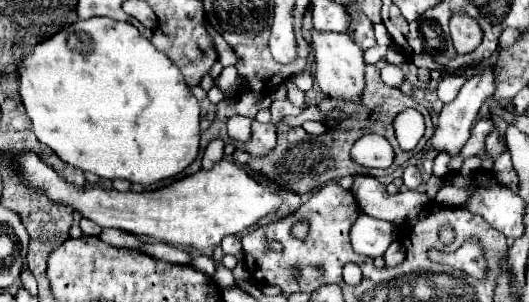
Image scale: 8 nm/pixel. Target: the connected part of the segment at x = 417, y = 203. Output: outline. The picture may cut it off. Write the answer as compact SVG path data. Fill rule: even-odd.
M364 175L356 177L352 191L364 213L376 219L390 221L394 225L402 225L404 221L416 217L430 203L426 193L412 189L388 195L384 185L380 185L374 177L364 177Z

